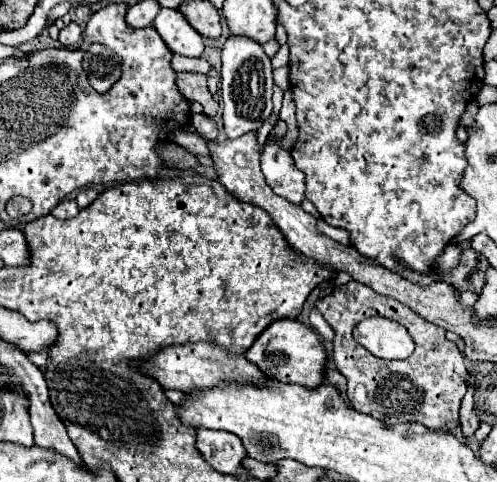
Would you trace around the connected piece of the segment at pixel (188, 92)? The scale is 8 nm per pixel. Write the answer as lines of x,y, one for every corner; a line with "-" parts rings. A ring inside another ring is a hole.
183,72
177,76
177,86
179,90
189,98
189,100
197,100
203,106
203,112
209,114
213,118
218,110
219,103
213,100
209,88
207,88
207,78
203,74
191,74
191,72

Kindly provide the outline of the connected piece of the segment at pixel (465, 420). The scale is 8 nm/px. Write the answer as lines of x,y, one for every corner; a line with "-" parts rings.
469,376
469,390
467,390
467,396
463,398
463,404
461,404
461,410
459,410
459,423
463,428
465,438
471,438
475,434
475,430
479,428
479,419
474,410
473,382
475,382
475,378

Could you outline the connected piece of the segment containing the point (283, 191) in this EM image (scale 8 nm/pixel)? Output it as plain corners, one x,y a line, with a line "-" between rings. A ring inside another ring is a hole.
267,140
265,150
261,154
261,170
265,174
267,184
275,194
287,198
293,204
303,202
305,194
305,176
295,168
295,162
289,152
281,150
279,140

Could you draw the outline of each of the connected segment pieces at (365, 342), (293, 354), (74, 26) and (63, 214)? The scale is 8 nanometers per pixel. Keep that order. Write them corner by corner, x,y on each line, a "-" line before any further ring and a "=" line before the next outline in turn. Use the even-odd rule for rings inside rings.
379,316
359,322
353,336
371,354
387,360
409,358
415,350
413,338
405,328
401,328
401,324
=
283,318
283,320
275,320
273,324
269,324
253,342
253,346
245,352
245,358
251,360
253,364
259,366
259,370
269,376
275,378
279,382
297,382
309,388
315,388
323,382
323,370
327,364
325,358
325,348
319,340
317,334
313,334
311,328
307,328
303,322
299,320
291,320
291,318
=
71,22
69,26
65,26
63,30
61,30
61,34
59,34
59,42
63,44
63,46
75,46
77,42
79,42
79,38
81,38
81,28
79,28
79,24
77,22
=
67,198
67,200
59,202
59,204
53,208
53,212
51,212
51,214
53,216
57,216
59,219
66,220
73,218
77,212
79,212
77,202
75,202
75,200
71,200
71,198

